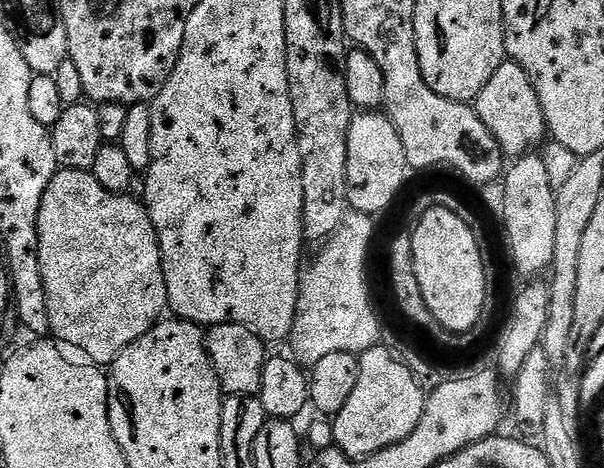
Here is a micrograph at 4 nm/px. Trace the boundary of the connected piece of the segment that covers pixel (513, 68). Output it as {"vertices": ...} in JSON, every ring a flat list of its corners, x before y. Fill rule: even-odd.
{"vertices":[[511,60,504,61,490,76,490,84,482,88,482,92,474,103,476,115,490,128,494,140,508,156,519,156,537,149,543,138,546,138,544,113,542,104,538,104,538,96,530,84,530,76,526,76,524,69]]}

